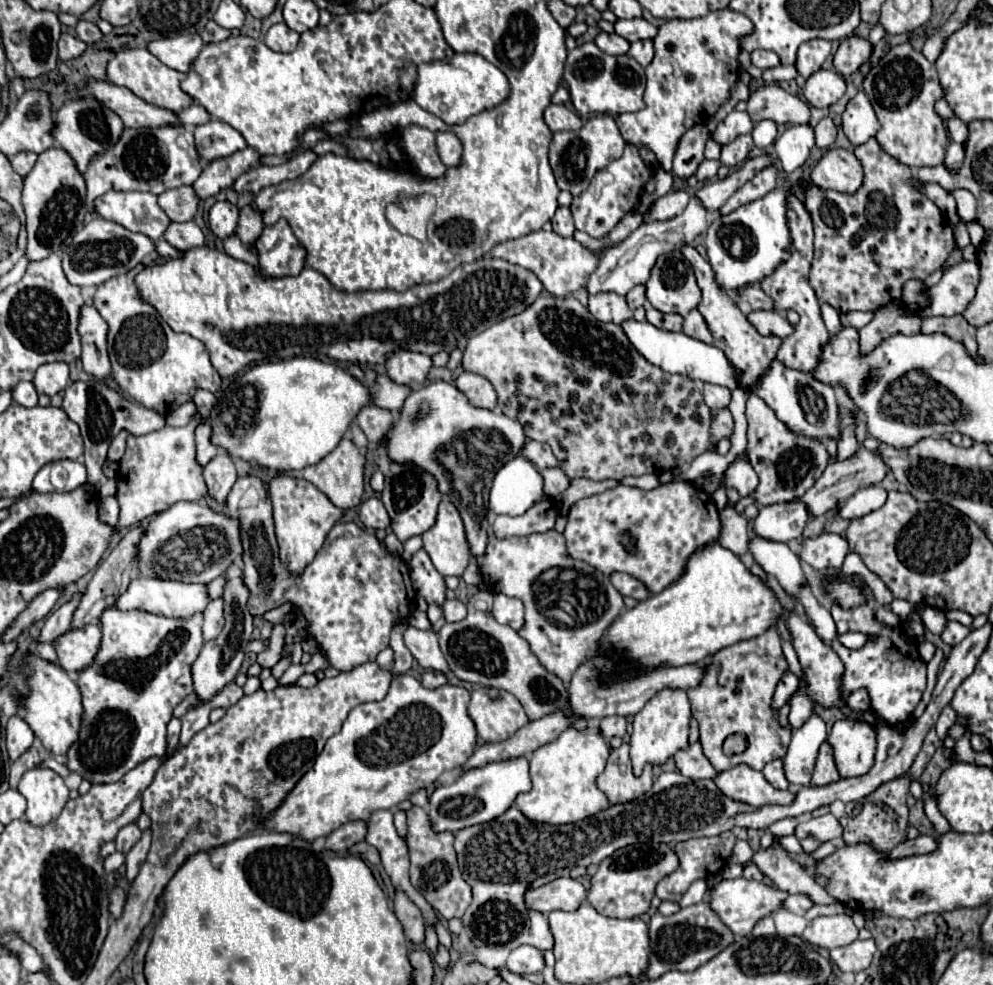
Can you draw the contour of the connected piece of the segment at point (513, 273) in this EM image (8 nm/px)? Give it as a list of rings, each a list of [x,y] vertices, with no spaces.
[[[207,246],[187,250],[183,258],[169,258],[161,266],[147,268],[137,274],[135,282],[139,286],[141,298],[153,304],[173,330],[187,332],[207,346],[211,364],[221,378],[241,372],[251,362],[275,356],[291,358],[327,354],[329,358],[341,362],[355,362],[357,358],[359,362],[383,364],[385,358],[397,348],[427,356],[433,356],[441,350],[451,352],[455,348],[465,348],[469,338],[477,336],[495,322],[521,314],[543,290],[543,284],[531,270],[499,258],[479,258],[471,264],[459,264],[447,278],[435,284],[419,284],[407,292],[397,294],[395,290],[361,290],[349,294],[335,290],[333,284],[313,268],[303,268],[297,276],[263,278],[255,266]]]

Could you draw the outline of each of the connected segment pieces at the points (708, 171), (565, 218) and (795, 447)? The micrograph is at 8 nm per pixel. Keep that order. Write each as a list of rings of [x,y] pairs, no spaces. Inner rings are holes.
[[[703,160],[695,172],[697,180],[699,182],[707,182],[707,180],[713,180],[717,178],[717,170],[719,170],[719,162],[717,160]]]
[[[567,206],[557,208],[555,216],[551,218],[551,224],[553,224],[553,230],[561,236],[573,236],[573,232],[575,232],[573,216],[571,216],[571,210]]]
[[[751,394],[747,400],[747,422],[749,422],[747,432],[749,460],[753,462],[753,468],[757,470],[759,476],[759,486],[753,492],[755,502],[759,506],[769,506],[799,500],[829,464],[829,454],[823,442],[801,438],[799,434],[785,430],[785,424],[773,414],[773,410],[769,410],[765,400],[759,398],[757,394]]]

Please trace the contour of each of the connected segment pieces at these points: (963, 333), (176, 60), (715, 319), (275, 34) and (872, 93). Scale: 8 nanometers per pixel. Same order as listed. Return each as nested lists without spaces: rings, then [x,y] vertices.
[[[927,316],[921,324],[921,332],[943,332],[949,334],[951,338],[957,338],[959,342],[965,344],[969,354],[977,354],[977,342],[975,342],[975,328],[961,316]]]
[[[179,34],[173,38],[163,38],[157,42],[151,42],[147,48],[149,52],[157,54],[161,62],[165,62],[169,68],[175,68],[179,72],[189,72],[191,64],[199,56],[205,42],[199,34]]]
[[[683,246],[681,252],[691,262],[693,270],[695,270],[695,276],[697,276],[697,284],[699,284],[699,288],[703,292],[703,298],[701,298],[697,310],[703,314],[703,318],[705,318],[711,334],[713,334],[713,344],[717,348],[721,348],[725,352],[727,360],[733,364],[739,388],[753,390],[753,386],[765,374],[769,364],[775,360],[775,354],[777,354],[777,350],[779,350],[783,340],[777,338],[777,336],[761,336],[757,330],[753,330],[753,326],[749,324],[745,314],[737,308],[737,304],[733,300],[735,296],[729,290],[723,290],[717,284],[711,264],[705,258],[701,258],[699,252],[693,246]]]
[[[283,22],[275,24],[265,34],[265,44],[275,52],[293,52],[297,48],[299,34],[291,28],[287,28]]]
[[[909,42],[893,46],[869,70],[863,80],[863,90],[881,122],[875,138],[887,154],[911,168],[943,164],[949,138],[943,120],[933,110],[933,104],[941,98],[941,84],[935,66],[921,52],[913,50]]]

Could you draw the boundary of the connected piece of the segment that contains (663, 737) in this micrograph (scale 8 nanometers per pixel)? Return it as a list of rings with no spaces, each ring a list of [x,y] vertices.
[[[669,688],[657,692],[643,706],[643,710],[635,714],[631,742],[629,742],[635,776],[641,776],[645,764],[663,766],[677,750],[689,748],[689,742],[687,742],[689,718],[691,718],[691,706],[689,706],[689,698],[687,698],[685,690],[669,690]]]

